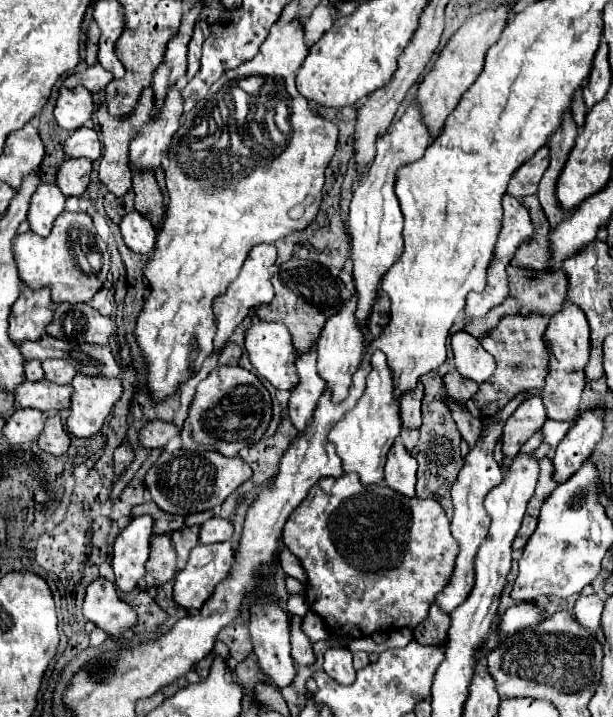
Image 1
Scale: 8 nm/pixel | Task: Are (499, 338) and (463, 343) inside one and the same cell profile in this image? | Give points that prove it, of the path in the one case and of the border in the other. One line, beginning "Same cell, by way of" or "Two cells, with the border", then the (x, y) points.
Two cells, with the border (478, 383), (485, 382), (485, 380), (488, 380), (493, 375), (493, 372), (496, 370), (495, 357), (481, 344), (480, 339)

